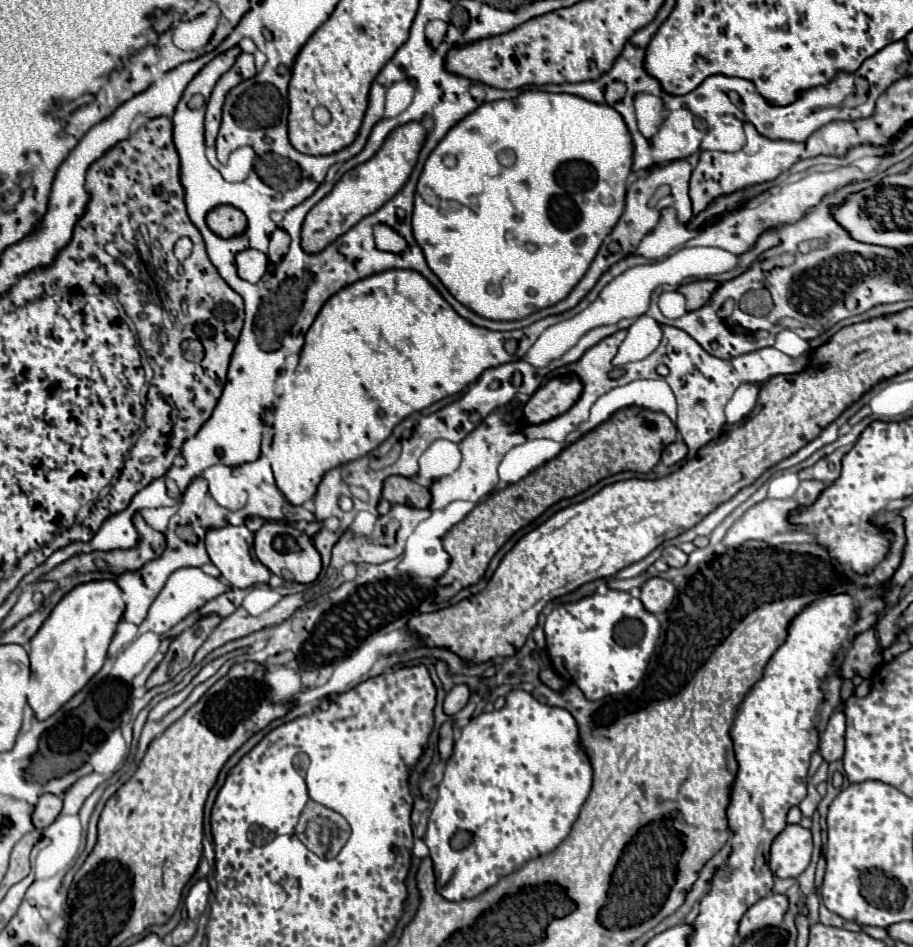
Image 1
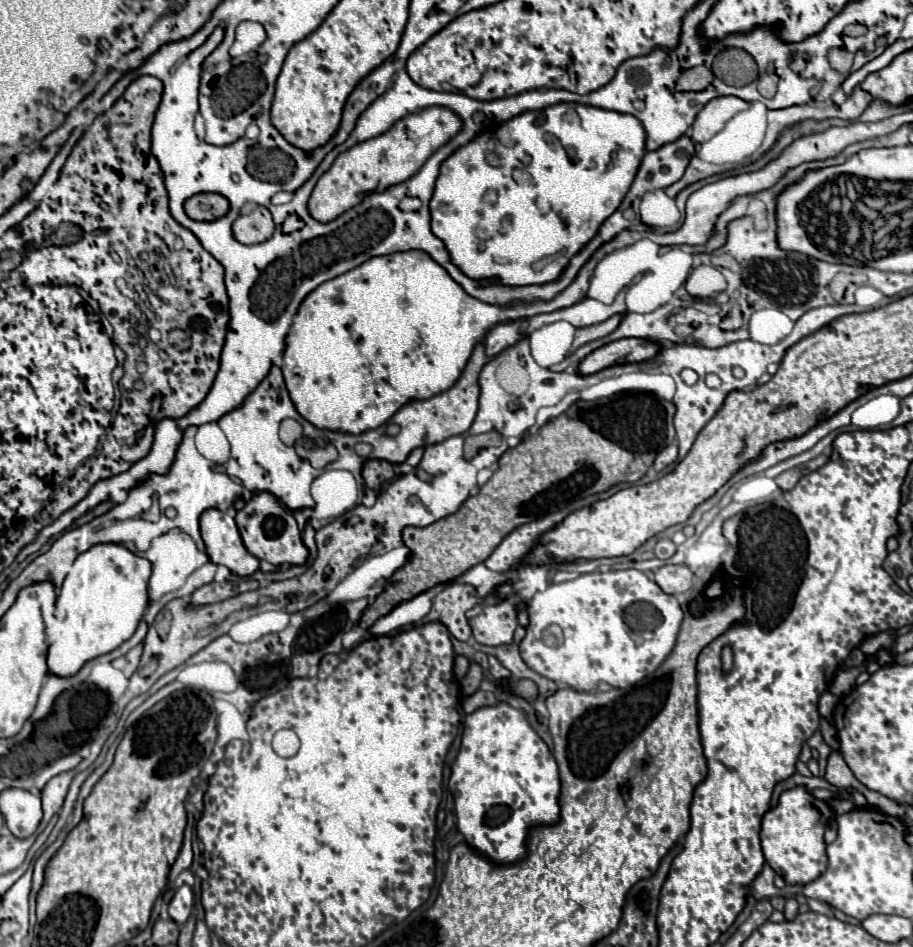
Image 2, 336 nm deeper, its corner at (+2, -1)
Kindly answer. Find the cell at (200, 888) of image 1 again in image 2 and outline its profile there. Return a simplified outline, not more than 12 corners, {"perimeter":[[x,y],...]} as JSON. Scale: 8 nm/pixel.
{"perimeter":[[177,889],[169,915],[183,925],[193,909],[193,889]]}

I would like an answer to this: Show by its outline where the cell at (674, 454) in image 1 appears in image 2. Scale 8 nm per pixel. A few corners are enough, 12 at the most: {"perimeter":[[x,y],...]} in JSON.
{"perimeter":[[671,443],[657,455],[657,471],[675,463],[677,443]]}

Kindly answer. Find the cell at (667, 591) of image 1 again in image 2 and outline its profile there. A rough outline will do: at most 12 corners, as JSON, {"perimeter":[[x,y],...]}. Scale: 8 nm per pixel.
{"perimeter":[[663,565],[653,573],[661,591],[677,595],[691,589],[685,565]]}

